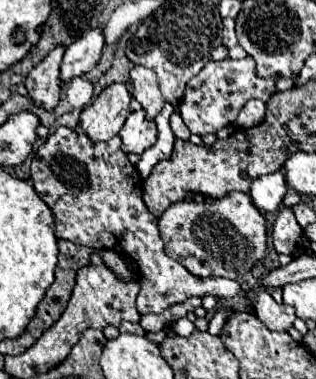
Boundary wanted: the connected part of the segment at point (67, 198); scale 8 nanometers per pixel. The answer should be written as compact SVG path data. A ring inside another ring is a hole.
M57 128L37 150L31 162L31 180L39 198L51 208L55 236L93 250L113 250L127 254L137 264L141 290L135 306L139 314L159 314L191 296L229 298L241 292L241 284L229 278L199 278L187 272L177 260L165 254L157 230L157 218L143 204L143 180L135 166L121 152L121 138L93 142L81 130Z

